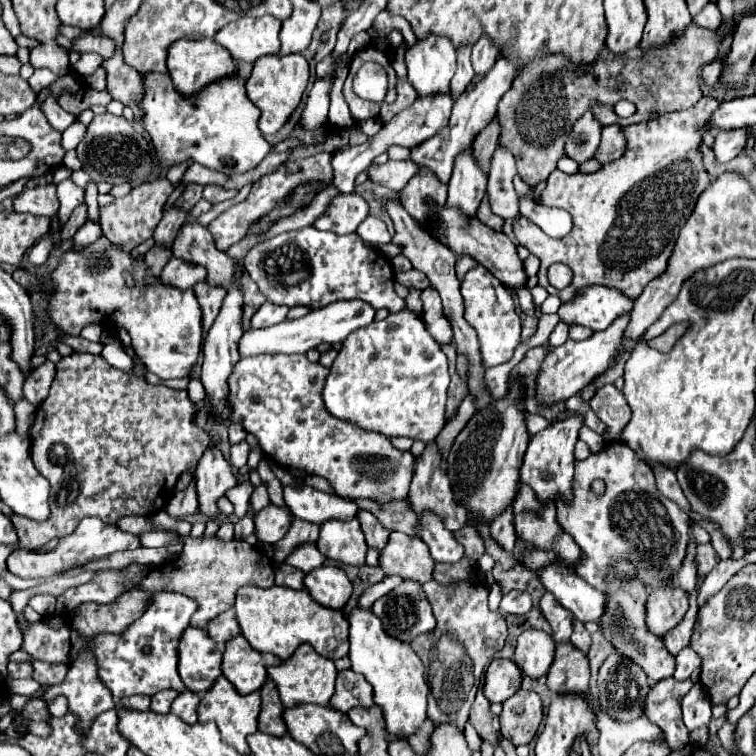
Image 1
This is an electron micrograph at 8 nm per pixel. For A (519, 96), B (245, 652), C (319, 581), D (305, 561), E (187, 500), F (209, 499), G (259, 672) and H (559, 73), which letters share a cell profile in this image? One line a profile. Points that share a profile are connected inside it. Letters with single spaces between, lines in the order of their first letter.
A H
B G
C
D
E
F

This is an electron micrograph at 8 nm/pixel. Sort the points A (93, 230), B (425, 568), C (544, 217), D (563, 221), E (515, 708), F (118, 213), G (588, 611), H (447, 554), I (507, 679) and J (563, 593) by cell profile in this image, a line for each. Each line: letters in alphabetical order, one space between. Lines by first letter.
A
B
C D
E
F
G J
H
I

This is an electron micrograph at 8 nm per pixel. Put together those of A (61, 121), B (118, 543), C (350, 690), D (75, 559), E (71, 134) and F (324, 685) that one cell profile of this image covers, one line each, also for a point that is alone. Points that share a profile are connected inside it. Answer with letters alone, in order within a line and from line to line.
A
B D
C
E
F

